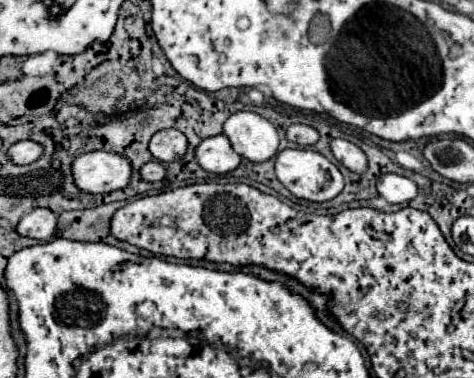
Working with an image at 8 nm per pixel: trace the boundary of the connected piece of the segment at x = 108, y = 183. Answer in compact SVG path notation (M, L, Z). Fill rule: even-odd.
M95 150L81 154L71 164L75 186L85 194L107 194L129 184L131 162L125 156Z

